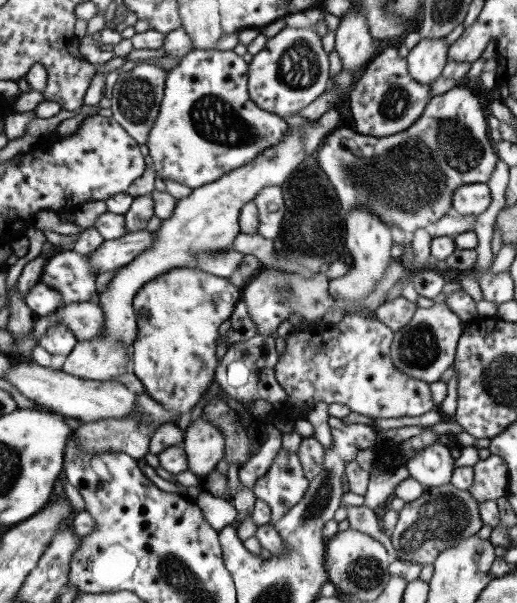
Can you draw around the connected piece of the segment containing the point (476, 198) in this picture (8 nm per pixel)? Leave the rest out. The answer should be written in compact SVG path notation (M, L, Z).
M486 183L460 185L452 192L450 207L461 216L478 216L490 205L490 189Z

